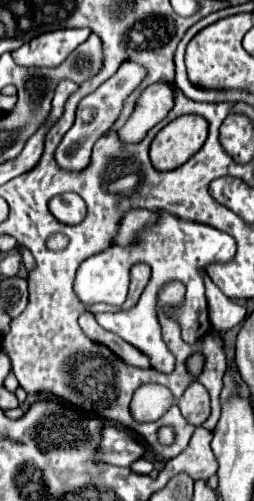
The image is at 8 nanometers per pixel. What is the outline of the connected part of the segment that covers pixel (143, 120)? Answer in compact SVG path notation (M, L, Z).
M155 82L147 86L135 102L135 110L119 130L119 140L123 144L137 144L145 134L159 124L173 108L173 86L165 82Z

